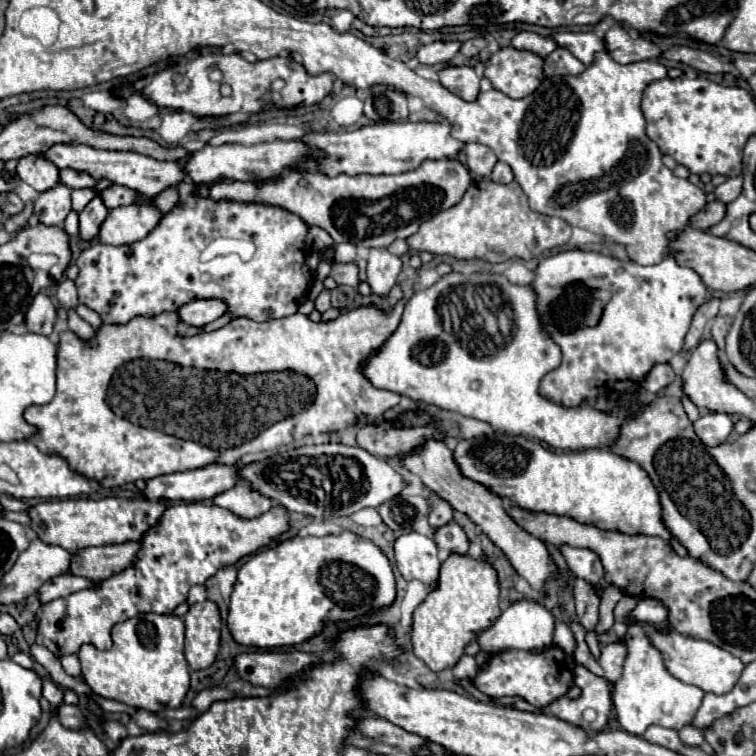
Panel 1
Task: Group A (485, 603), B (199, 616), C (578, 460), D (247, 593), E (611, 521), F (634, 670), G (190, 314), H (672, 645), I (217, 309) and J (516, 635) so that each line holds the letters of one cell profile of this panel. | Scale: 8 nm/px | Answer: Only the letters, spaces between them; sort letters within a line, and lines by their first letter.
A
B
C E
D
F
G I
H
J

